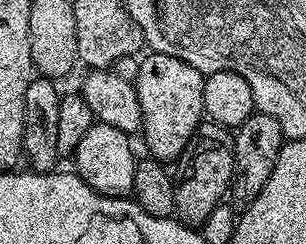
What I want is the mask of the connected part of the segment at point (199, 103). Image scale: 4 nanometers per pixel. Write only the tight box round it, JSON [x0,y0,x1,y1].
[134,52,205,163]

